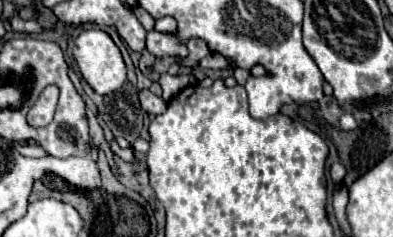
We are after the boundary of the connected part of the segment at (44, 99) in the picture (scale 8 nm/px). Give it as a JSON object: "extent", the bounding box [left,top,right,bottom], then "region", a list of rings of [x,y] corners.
{"extent":[28,86,58,126],"region":[[[48,86],[38,102],[30,108],[28,112],[28,122],[32,126],[46,126],[52,122],[52,116],[54,116],[54,110],[56,110],[56,104],[58,104],[58,86]]]}

